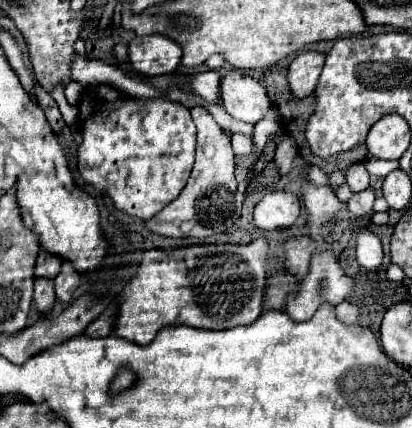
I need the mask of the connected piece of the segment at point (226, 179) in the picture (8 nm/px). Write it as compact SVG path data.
M196 106L192 108L192 120L198 128L198 142L196 142L196 162L192 174L182 188L182 194L170 202L150 222L146 228L150 232L170 236L170 238L208 238L232 228L242 216L242 200L244 196L236 196L236 178L234 178L234 152L230 146L230 138L224 130L214 122L212 114L206 108Z

